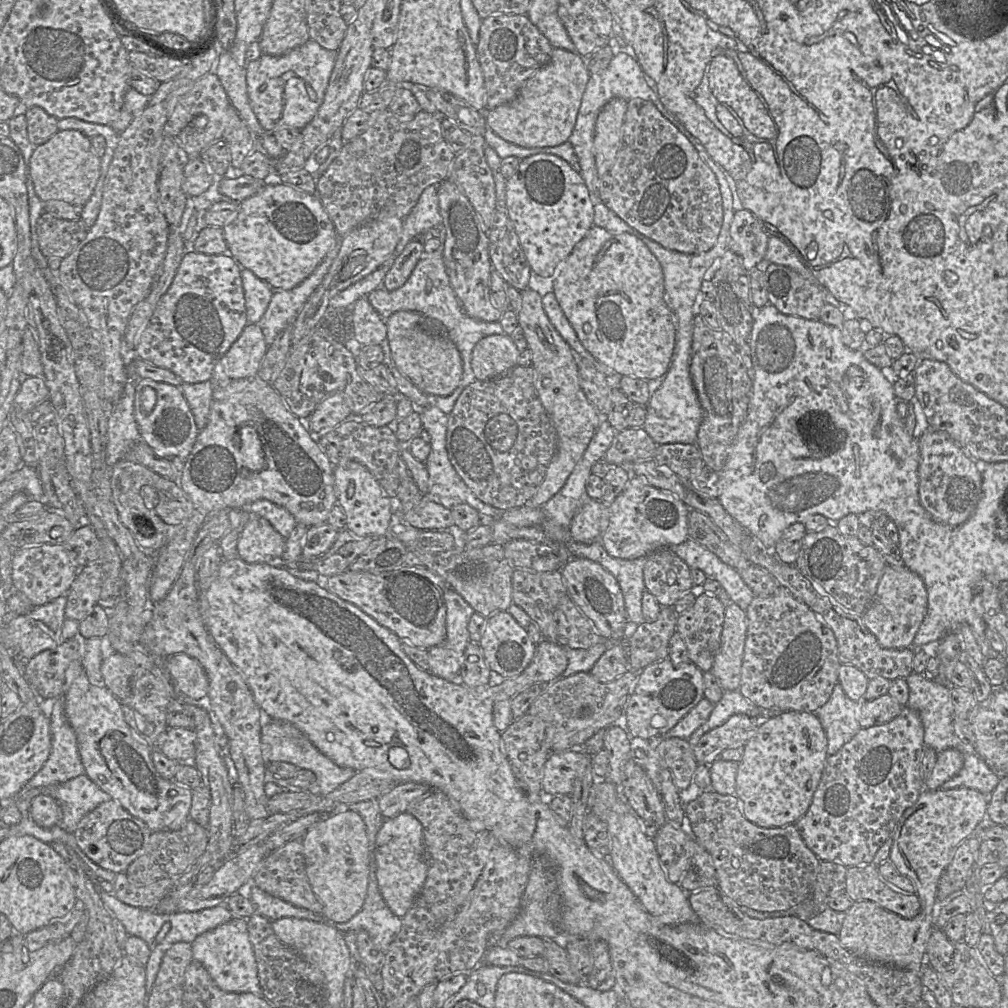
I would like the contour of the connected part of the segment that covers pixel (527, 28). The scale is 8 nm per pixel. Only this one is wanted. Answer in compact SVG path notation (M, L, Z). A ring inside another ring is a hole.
M498 14L482 20L476 49L484 75L486 109L489 111L512 101L525 82L546 64L553 47L527 14Z

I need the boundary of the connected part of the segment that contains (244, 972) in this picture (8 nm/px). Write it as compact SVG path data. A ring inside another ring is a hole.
M234 917L224 924L200 934L191 945L193 960L204 966L221 990L261 995L257 964L248 936L247 919Z

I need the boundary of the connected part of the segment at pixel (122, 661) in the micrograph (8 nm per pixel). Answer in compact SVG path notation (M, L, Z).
M113 651L106 656L101 665L103 685L118 699L124 700L129 694L130 679L134 664L126 656Z

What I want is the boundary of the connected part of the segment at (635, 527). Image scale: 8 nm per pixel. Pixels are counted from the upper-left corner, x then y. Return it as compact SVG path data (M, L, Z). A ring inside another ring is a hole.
M631 475L622 493L607 505L608 522L600 542L610 556L621 559L646 557L657 549L678 545L688 538L688 509L672 493Z

